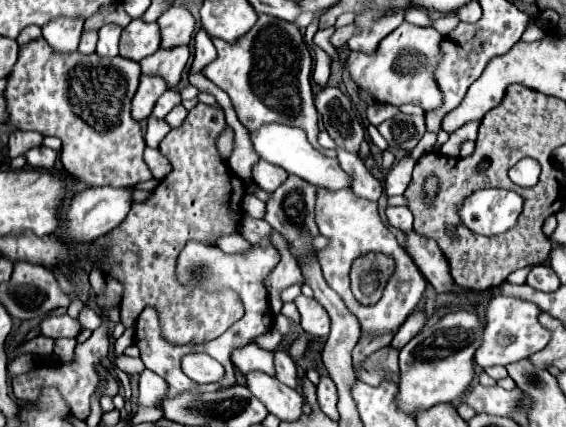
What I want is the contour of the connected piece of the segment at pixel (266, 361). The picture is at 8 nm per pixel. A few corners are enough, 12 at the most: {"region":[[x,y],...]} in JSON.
{"region":[[255,343],[231,353],[237,371],[275,375],[273,353]]}

